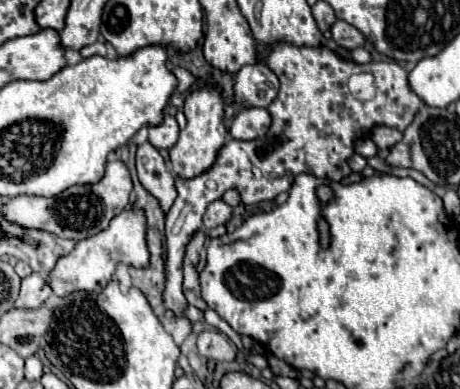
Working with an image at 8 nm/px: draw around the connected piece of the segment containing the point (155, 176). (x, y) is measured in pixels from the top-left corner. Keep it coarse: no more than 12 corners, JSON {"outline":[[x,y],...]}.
{"outline":[[151,143],[137,149],[141,185],[167,215],[175,177]]}

